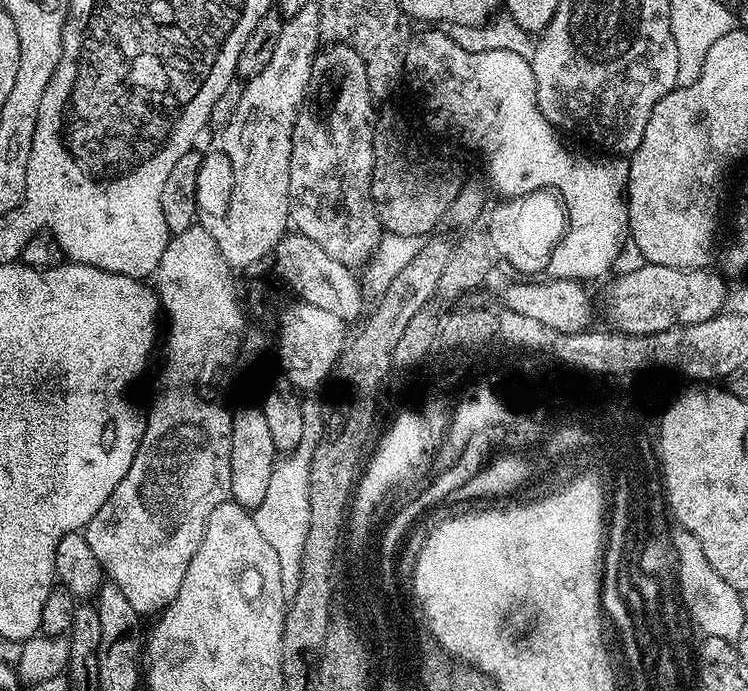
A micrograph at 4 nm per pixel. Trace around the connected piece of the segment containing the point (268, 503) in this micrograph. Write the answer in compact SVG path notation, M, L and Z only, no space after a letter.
M311 406L304 409L304 433L302 442L277 463L270 474L270 486L266 486L266 498L255 508L254 515L262 538L270 542L278 558L278 570L282 570L282 590L285 597L292 597L300 585L302 550L306 546L306 534L310 530L310 466L316 443L325 435L324 420L320 412Z

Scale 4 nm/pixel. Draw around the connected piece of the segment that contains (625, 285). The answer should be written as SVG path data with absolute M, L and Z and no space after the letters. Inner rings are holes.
M641 263L641 268L632 268L624 272L608 288L604 296L604 308L608 311L608 320L613 329L625 336L653 336L655 332L678 328L681 324L697 324L721 315L725 311L729 285L724 285L725 277L719 271L708 268L675 268Z

